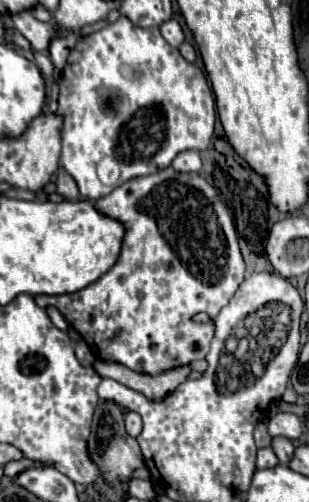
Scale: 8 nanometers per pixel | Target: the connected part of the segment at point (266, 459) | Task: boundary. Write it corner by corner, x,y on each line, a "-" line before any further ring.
261,448
257,452
257,468
273,468
277,464
279,464
279,460
271,448

